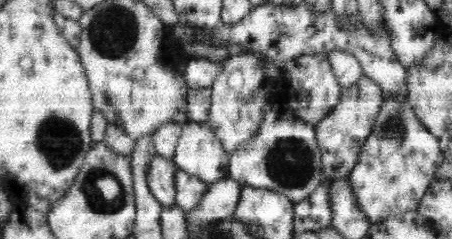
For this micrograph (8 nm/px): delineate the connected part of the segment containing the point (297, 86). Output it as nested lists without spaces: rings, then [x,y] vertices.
[[[327,54],[300,55],[282,63],[282,66],[282,77],[288,79],[285,83],[297,95],[297,99],[288,105],[290,110],[302,121],[315,126],[336,107],[342,97],[342,87],[334,75]]]

